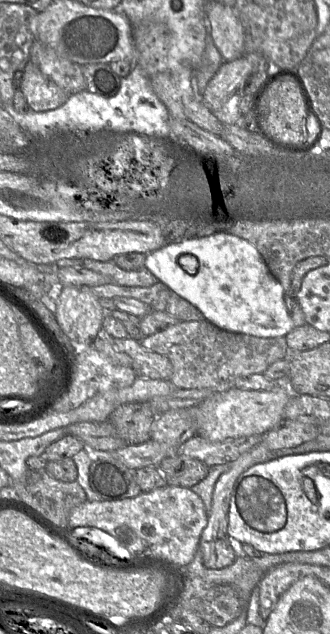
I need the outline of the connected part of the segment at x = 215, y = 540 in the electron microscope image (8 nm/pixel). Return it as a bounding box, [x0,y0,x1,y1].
[200,443,269,569]

